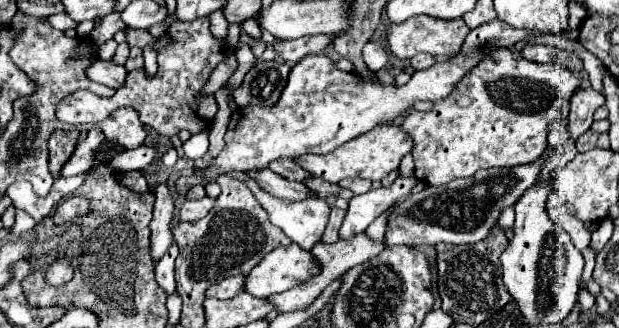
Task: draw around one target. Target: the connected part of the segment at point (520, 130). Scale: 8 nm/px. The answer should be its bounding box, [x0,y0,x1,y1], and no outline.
[403,47,581,187]

